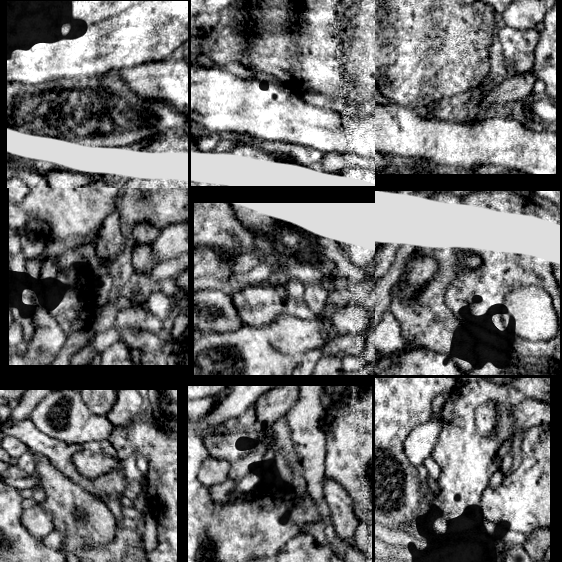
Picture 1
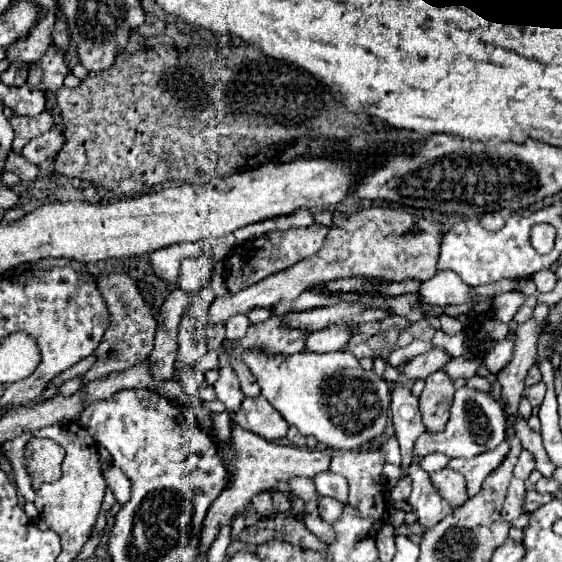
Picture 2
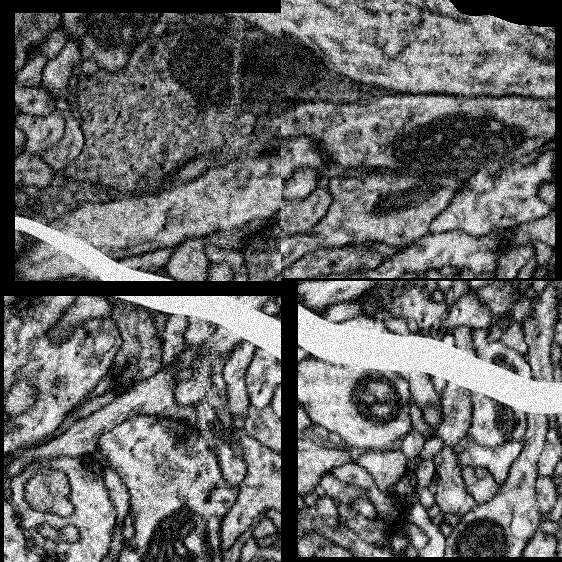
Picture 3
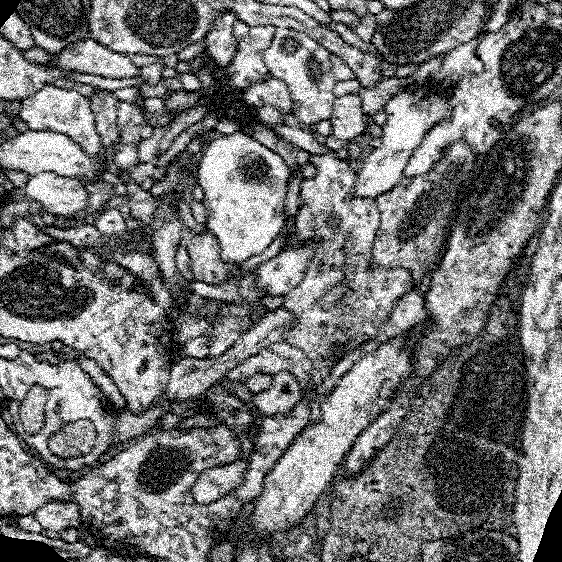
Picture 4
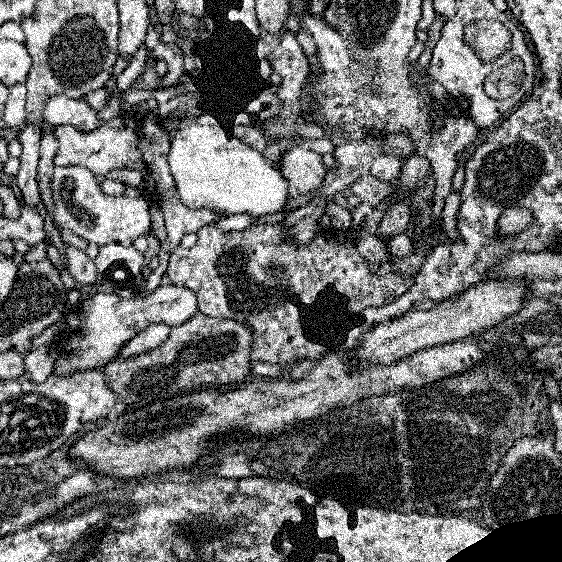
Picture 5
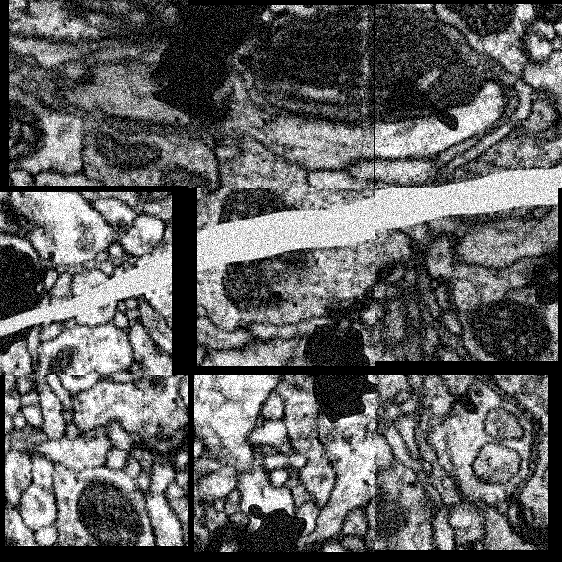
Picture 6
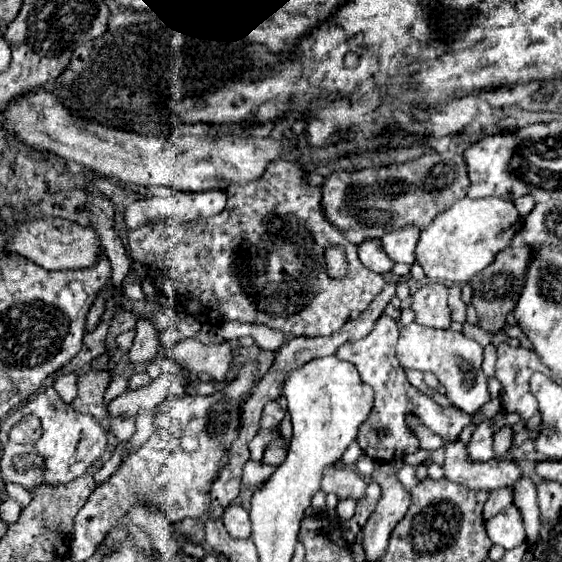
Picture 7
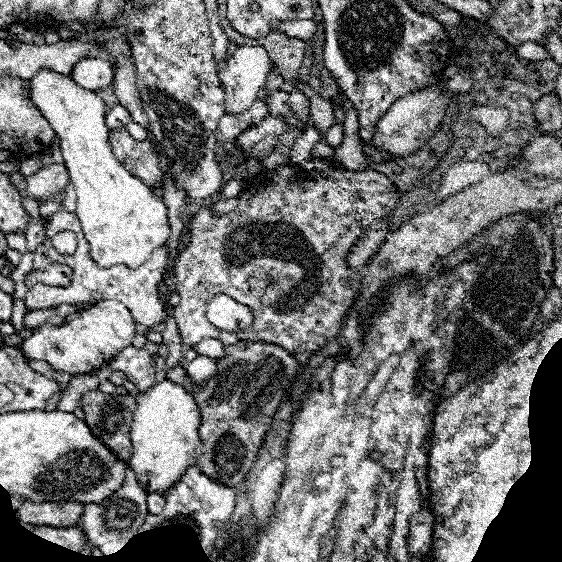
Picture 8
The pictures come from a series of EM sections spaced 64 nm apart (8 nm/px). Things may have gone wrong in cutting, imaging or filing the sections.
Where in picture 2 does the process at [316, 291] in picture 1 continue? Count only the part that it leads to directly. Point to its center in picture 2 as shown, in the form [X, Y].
[236, 329]

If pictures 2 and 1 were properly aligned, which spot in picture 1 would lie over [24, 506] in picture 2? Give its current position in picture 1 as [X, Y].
[514, 463]

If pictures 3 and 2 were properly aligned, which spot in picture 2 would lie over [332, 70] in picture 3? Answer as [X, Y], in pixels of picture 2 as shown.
[339, 101]

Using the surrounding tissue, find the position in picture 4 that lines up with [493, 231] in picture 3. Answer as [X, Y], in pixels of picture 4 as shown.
[431, 113]

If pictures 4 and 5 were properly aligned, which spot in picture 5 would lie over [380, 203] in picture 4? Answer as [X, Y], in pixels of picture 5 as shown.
[199, 312]

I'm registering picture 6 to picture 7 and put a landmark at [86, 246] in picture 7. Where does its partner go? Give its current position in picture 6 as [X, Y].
[455, 246]

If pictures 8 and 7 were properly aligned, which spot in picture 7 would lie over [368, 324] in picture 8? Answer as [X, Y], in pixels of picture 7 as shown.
[253, 149]

